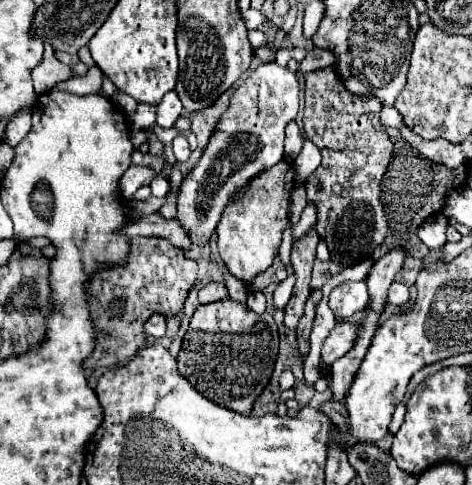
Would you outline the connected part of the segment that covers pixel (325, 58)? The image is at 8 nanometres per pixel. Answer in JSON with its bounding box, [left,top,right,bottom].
[299,48,335,74]

